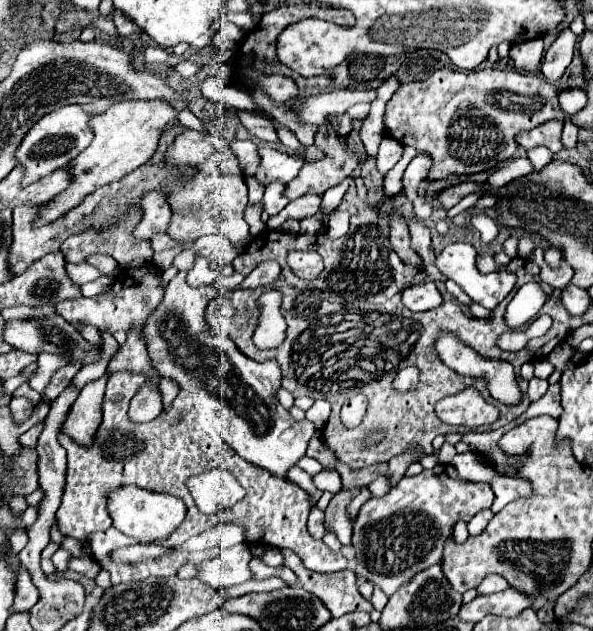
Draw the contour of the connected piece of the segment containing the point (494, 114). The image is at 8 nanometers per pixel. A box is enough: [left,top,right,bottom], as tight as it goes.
[385,68,567,180]

